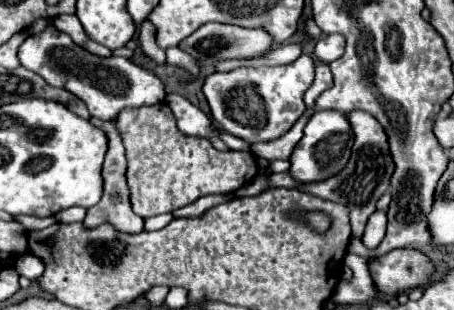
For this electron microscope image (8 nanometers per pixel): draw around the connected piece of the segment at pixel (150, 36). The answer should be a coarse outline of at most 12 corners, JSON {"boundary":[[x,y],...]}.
{"boundary":[[140,24],[140,48],[158,64],[166,62],[164,50],[156,44],[156,26]]}

